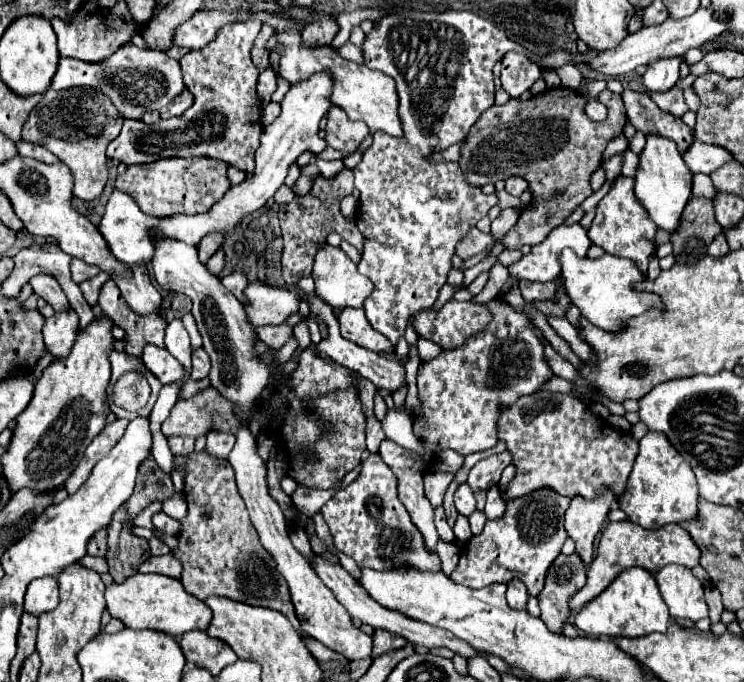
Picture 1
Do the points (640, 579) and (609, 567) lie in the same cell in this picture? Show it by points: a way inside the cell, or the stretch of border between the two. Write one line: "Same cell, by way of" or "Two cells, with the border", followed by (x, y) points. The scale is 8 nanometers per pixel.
Two cells, with the border (575, 614), (583, 606), (586, 606), (591, 600), (599, 596), (627, 568), (638, 566), (654, 575)

